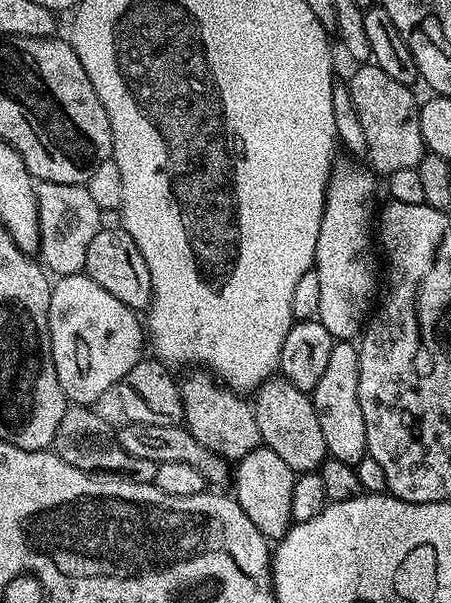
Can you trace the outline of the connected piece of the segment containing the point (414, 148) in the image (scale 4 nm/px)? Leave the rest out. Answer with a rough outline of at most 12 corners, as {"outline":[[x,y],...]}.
{"outline":[[374,63],[349,80],[376,174],[418,166],[420,102]]}

